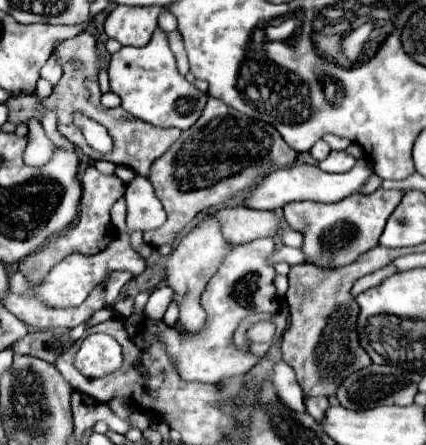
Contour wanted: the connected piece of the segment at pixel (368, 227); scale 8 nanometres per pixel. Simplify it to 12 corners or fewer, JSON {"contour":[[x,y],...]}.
{"contour":[[401,190],[291,202],[307,262],[333,270],[379,246]]}

